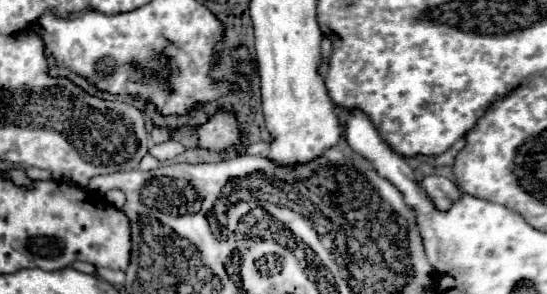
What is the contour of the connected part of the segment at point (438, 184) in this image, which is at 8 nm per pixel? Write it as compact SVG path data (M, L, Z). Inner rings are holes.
M425 176L423 178L423 188L427 188L429 192L433 192L433 190L437 190L437 198L433 198L435 200L435 204L437 204L437 208L447 208L453 200L457 200L459 196L461 196L461 192L459 192L459 188L453 184L453 180L449 180L449 178L443 178L443 176Z

